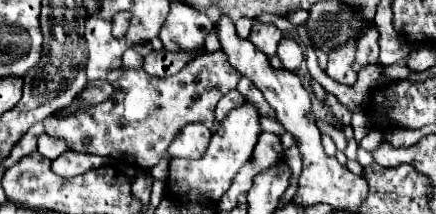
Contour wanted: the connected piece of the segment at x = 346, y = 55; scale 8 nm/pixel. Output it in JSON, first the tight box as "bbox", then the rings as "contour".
{"bbox":[326,40,356,86],"contour":[[[350,40],[348,44],[332,50],[330,56],[328,56],[326,74],[332,80],[336,80],[338,84],[346,84],[346,86],[356,84],[356,72],[352,70],[354,56],[356,56],[356,42],[354,40]]]}

